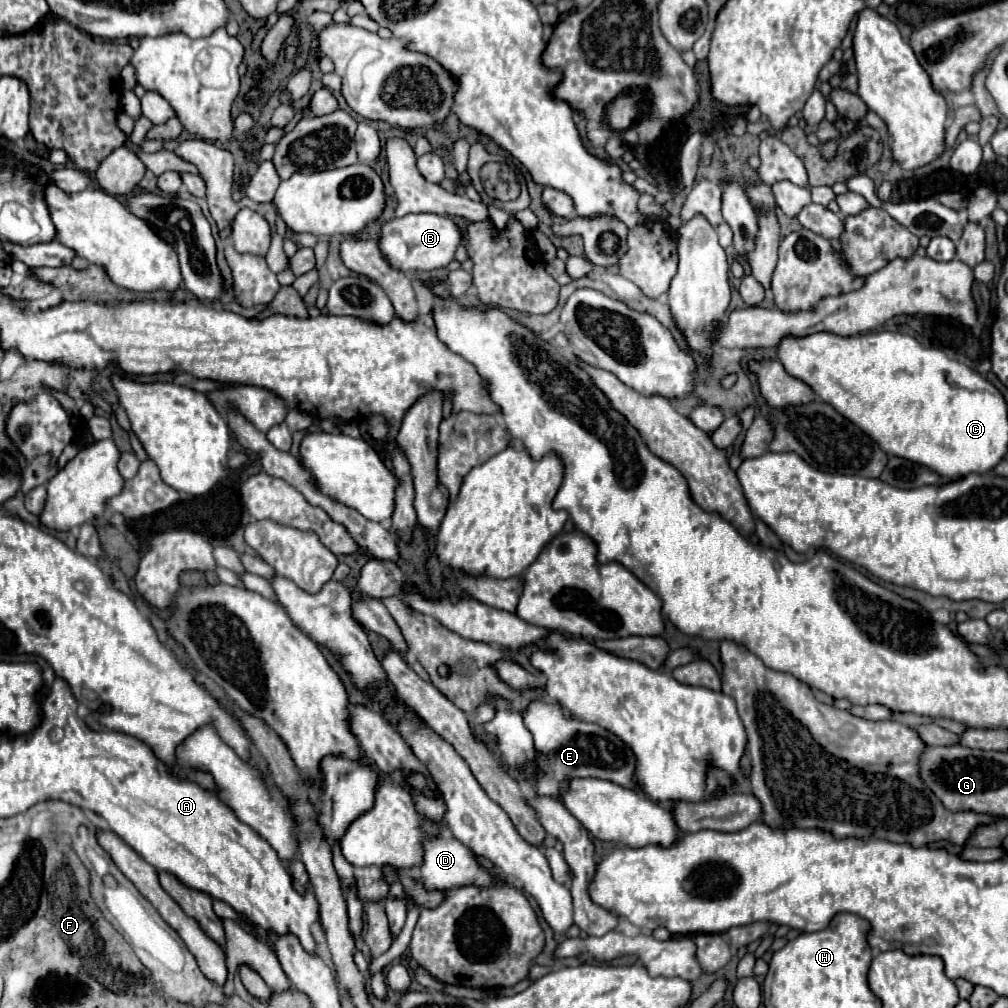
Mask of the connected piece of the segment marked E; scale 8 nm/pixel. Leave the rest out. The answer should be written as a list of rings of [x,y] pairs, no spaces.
[[[532,701],[528,705],[528,711],[524,713],[524,721],[540,753],[538,767],[542,775],[530,781],[538,795],[558,797],[566,789],[566,779],[570,777],[608,779],[622,787],[638,791],[638,785],[634,783],[634,765],[636,765],[634,755],[628,749],[628,745],[622,743],[614,733],[602,729],[596,723],[566,717],[564,709],[558,703],[546,703],[546,701]]]

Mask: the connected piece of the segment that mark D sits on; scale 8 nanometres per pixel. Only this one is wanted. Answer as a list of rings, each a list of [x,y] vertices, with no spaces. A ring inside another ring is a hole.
[[[442,831],[440,835],[428,837],[422,841],[424,847],[424,859],[420,869],[420,883],[426,891],[446,891],[452,887],[460,887],[460,885],[490,885],[494,883],[492,875],[488,871],[484,871],[476,861],[474,861],[474,853],[464,847],[458,839],[452,837],[450,831]]]

